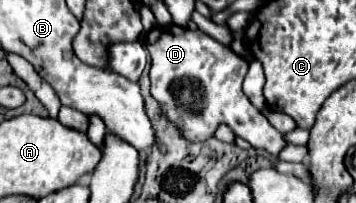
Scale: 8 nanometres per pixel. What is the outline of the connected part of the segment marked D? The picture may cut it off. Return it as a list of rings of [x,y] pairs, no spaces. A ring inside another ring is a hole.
[[[153,26],[145,36],[145,48],[151,56],[151,94],[161,104],[163,114],[189,140],[207,140],[219,124],[227,124],[233,134],[245,138],[253,148],[277,156],[285,146],[285,136],[247,100],[241,90],[249,62],[231,52],[221,42],[201,30],[183,26]]]

